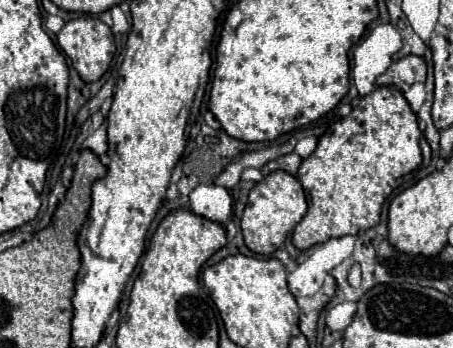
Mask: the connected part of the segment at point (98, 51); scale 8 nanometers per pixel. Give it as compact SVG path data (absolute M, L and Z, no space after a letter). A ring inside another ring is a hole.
M79 17L73 21L67 21L63 29L57 33L57 43L63 49L63 53L71 59L75 71L83 81L97 81L103 77L103 73L109 69L111 59L115 55L115 43L111 29L97 17Z

